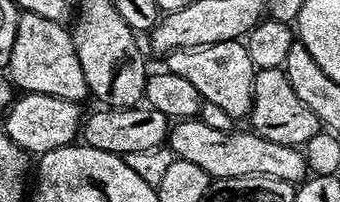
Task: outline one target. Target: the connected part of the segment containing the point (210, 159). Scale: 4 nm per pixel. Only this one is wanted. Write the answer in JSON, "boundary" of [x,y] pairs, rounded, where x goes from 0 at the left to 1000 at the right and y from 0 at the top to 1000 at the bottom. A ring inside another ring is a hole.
{"boundary":[[[532,594],[500,639],[491,723],[529,797],[559,802],[582,832],[597,832],[597,851],[609,851],[626,891],[806,881],[853,911],[882,911],[897,896],[903,876],[897,767],[876,728],[809,713],[741,653],[697,658],[635,649],[632,634],[615,634],[582,594]]]}

